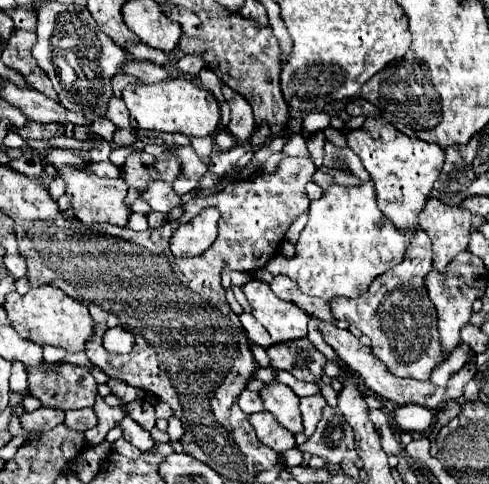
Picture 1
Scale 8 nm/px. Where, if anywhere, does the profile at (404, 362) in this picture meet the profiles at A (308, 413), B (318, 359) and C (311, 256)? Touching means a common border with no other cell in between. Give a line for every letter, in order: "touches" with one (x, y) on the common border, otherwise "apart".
A: apart
B: apart
C: touches (375, 278)

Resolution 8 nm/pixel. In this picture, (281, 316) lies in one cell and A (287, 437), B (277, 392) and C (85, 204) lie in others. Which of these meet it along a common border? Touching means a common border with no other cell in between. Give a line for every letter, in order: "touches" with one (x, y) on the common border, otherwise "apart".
A: apart
B: apart
C: apart

